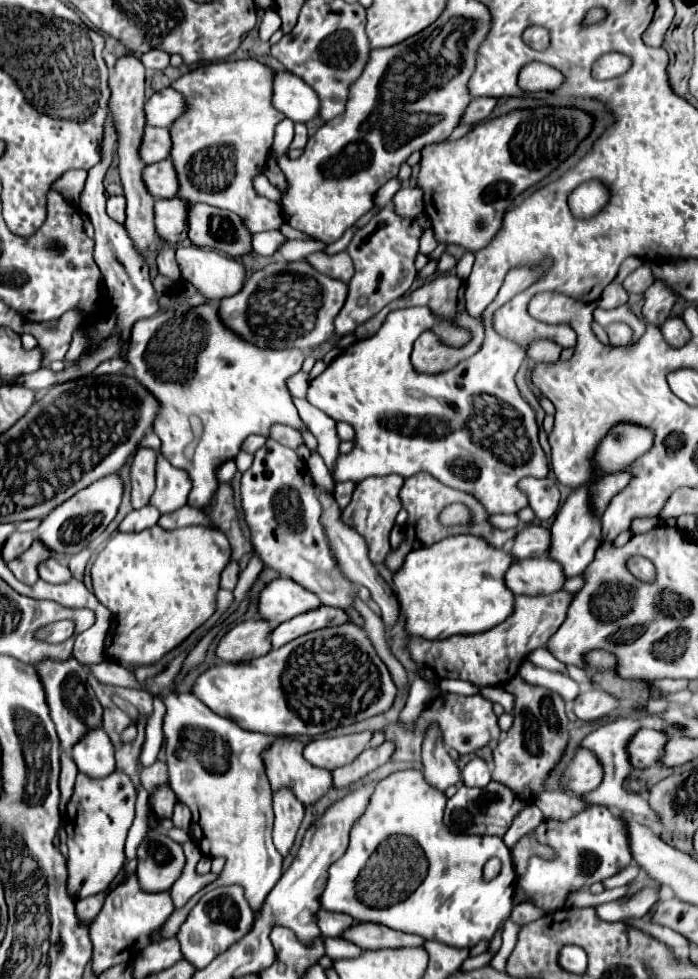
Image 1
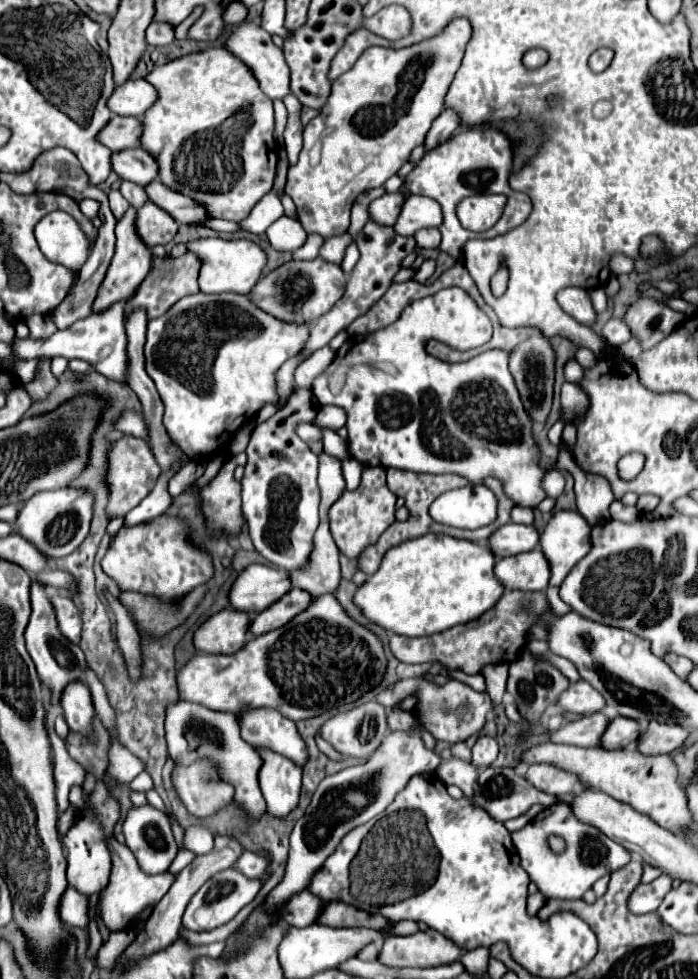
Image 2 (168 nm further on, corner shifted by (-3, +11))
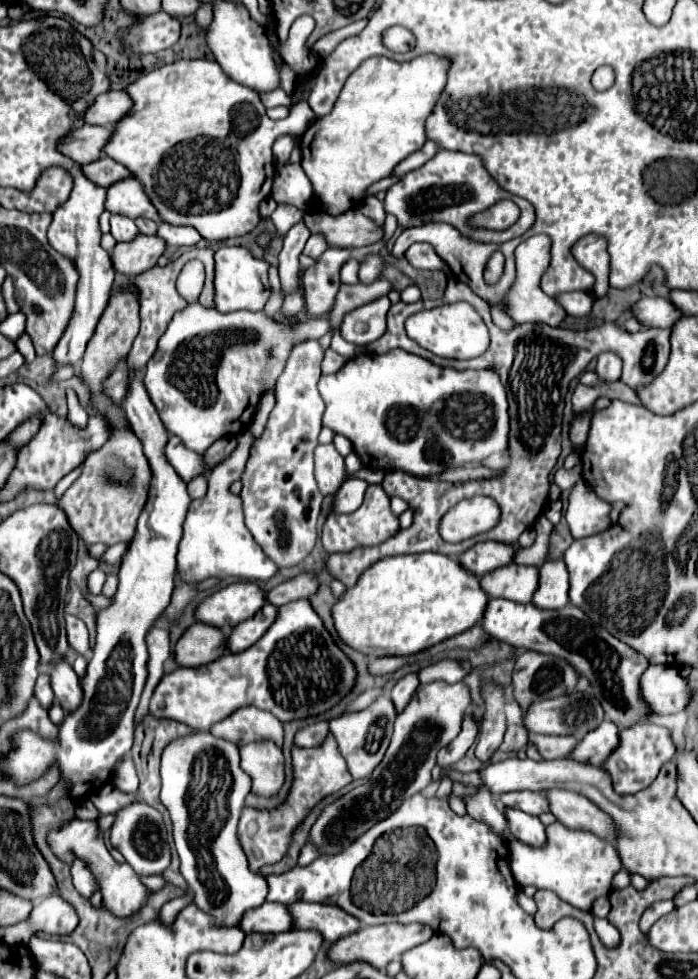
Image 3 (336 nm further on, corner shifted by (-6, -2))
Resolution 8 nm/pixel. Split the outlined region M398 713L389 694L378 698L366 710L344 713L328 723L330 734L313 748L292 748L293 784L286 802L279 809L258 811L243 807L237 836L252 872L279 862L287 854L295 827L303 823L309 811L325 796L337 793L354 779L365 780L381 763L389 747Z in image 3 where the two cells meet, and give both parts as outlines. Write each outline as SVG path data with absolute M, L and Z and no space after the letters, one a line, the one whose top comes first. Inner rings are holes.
M385 694L370 704L366 710L344 713L328 723L330 733L336 740L353 779L365 780L381 763L392 738L397 715L389 694Z
M331 733L317 747L299 748L295 745L292 748L292 758L293 784L284 805L272 811L258 811L243 807L238 820L238 841L252 872L260 873L260 868L263 866L274 864L284 858L292 839L292 832L295 827L303 823L309 811L325 796L337 793L354 780Z

